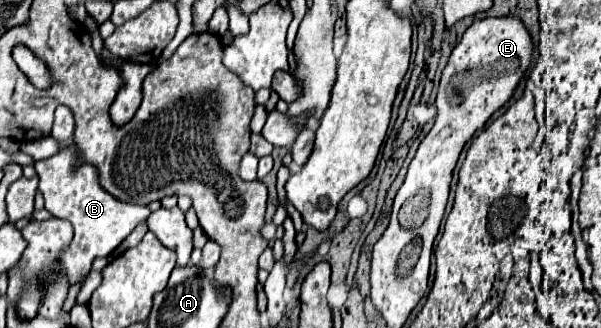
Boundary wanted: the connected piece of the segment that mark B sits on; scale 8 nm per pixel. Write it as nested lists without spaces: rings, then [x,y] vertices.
[[[70,143],[54,157],[36,161],[34,169],[40,177],[38,189],[44,195],[46,209],[58,219],[68,219],[74,227],[70,249],[66,249],[66,255],[62,255],[62,265],[66,265],[66,275],[70,277],[70,283],[76,283],[84,275],[88,275],[94,257],[110,255],[122,243],[122,239],[126,239],[130,231],[138,223],[146,221],[150,215],[148,205],[124,203],[110,195],[100,185],[98,169],[80,159],[80,149],[76,143]]]

